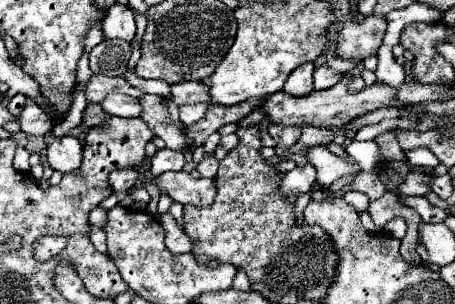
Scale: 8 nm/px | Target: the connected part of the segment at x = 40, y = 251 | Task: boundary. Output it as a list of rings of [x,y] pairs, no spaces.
[[[43,236],[33,244],[33,252],[37,260],[49,260],[57,256],[65,248],[65,238],[63,236]]]

